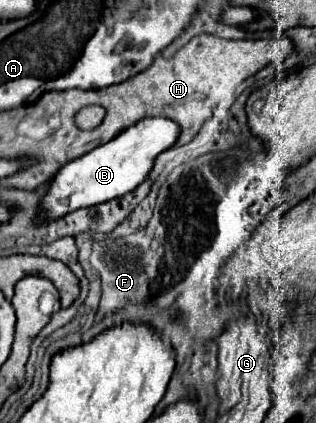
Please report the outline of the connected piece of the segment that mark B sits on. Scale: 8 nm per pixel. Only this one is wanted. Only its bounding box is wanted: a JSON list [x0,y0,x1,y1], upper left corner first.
[41,118,179,220]

